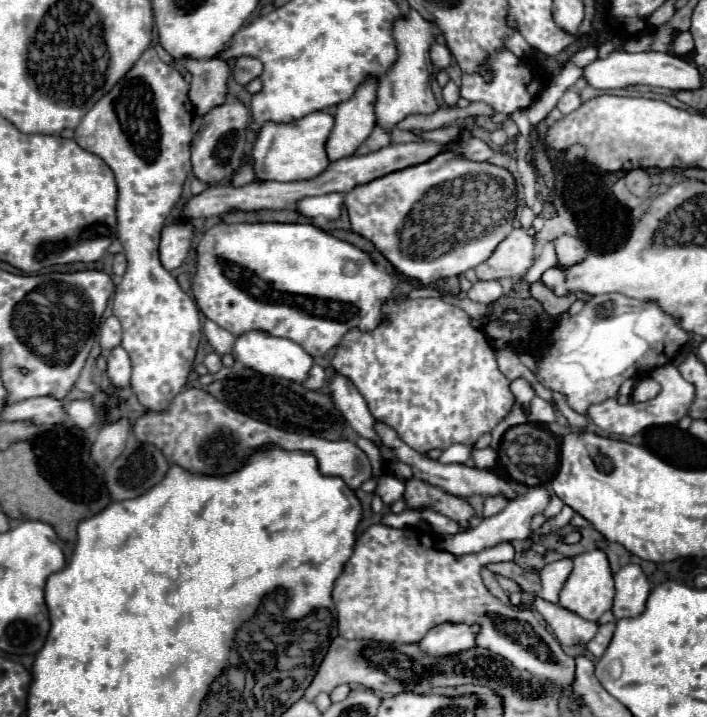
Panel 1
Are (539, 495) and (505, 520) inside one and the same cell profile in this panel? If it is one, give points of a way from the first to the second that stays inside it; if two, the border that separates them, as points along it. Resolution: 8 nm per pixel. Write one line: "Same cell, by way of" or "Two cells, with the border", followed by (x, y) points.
Same cell, by way of (511, 514)

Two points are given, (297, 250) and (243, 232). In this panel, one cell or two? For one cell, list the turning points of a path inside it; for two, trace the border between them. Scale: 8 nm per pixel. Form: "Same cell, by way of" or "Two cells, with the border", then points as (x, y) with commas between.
Same cell, by way of (290, 249), (268, 256)

